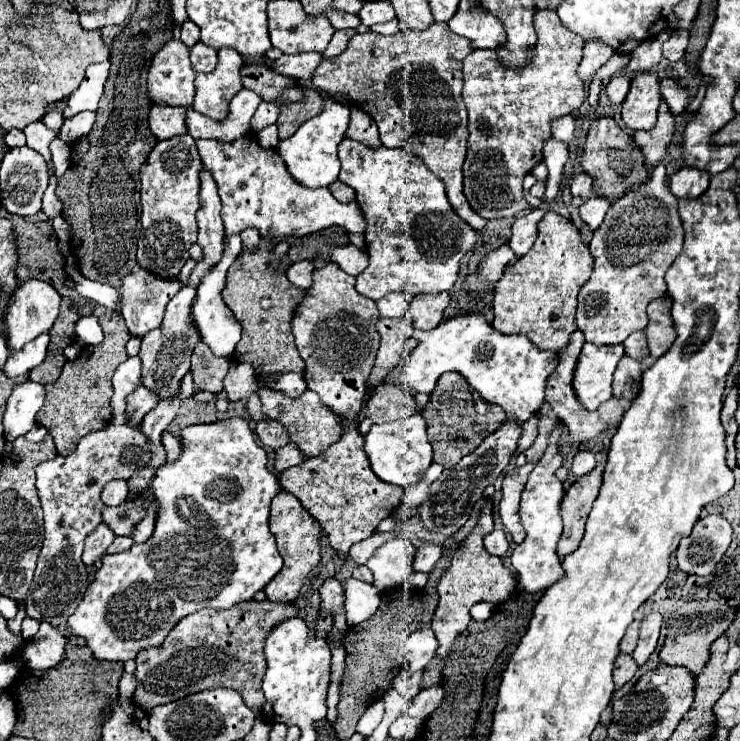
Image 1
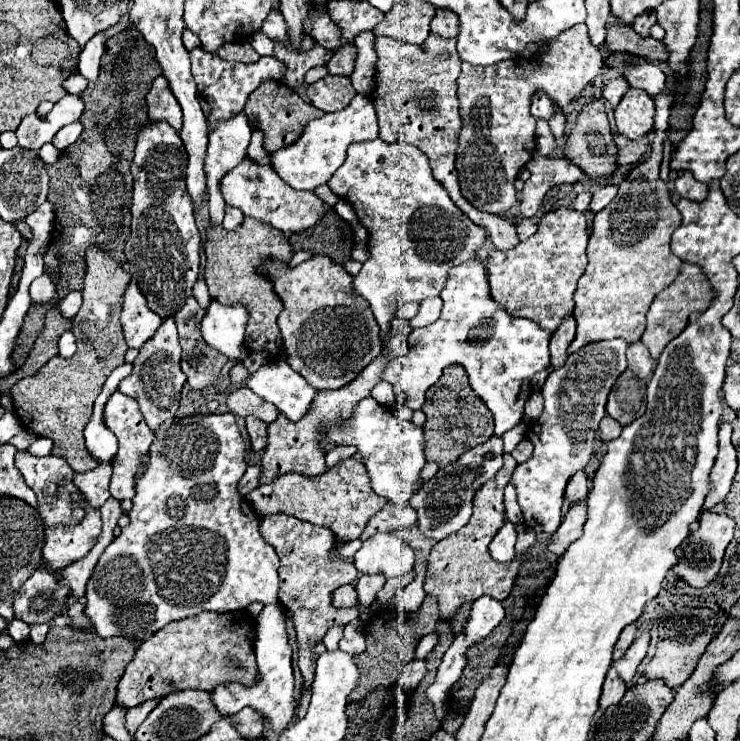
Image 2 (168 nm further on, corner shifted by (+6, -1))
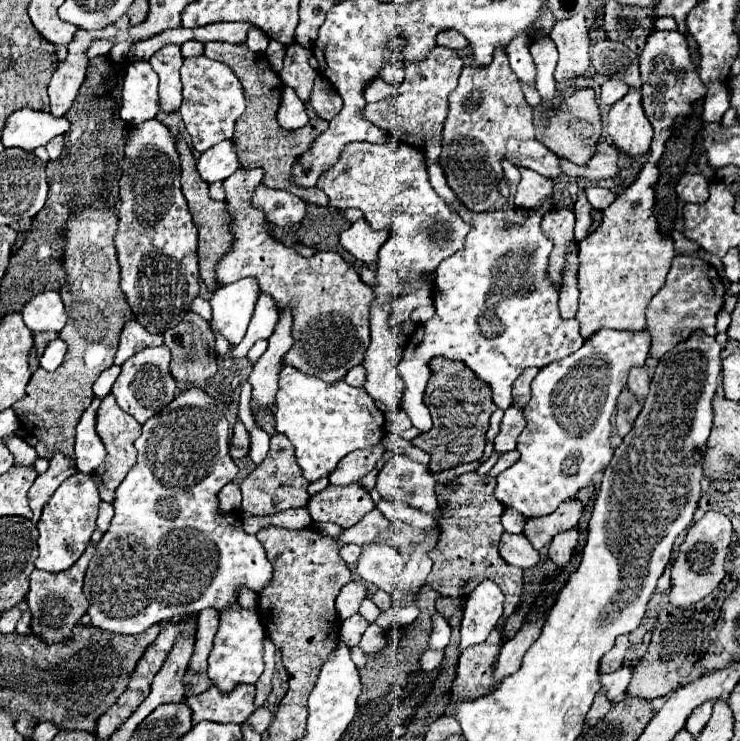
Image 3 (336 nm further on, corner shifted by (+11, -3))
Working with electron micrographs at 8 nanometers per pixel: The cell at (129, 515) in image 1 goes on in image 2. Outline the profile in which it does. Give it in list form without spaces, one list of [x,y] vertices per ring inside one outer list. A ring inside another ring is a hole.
[[[104,462],[95,469],[87,471],[87,473],[79,473],[75,477],[77,487],[81,489],[81,493],[85,495],[87,503],[93,509],[99,509],[110,498],[109,483],[112,472],[112,462]]]

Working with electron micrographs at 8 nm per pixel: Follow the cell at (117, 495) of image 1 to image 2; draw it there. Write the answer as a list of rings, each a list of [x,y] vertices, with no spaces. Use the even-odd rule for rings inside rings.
[[[113,393],[111,399],[105,405],[105,425],[117,435],[119,439],[119,451],[113,459],[113,477],[111,477],[111,485],[109,485],[109,493],[115,499],[131,499],[135,493],[135,483],[133,483],[133,475],[137,471],[137,465],[141,461],[141,457],[149,451],[151,441],[153,441],[153,431],[145,425],[145,419],[139,411],[139,403],[133,397],[127,397],[123,393]]]

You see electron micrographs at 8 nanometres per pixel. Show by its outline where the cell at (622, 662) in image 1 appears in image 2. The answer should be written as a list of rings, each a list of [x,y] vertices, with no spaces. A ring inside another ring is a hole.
[[[611,667],[609,673],[607,673],[607,679],[605,679],[605,683],[603,683],[603,693],[601,693],[599,707],[601,707],[601,709],[607,709],[609,705],[619,703],[619,701],[623,699],[623,695],[625,695],[625,689],[627,689],[625,681],[623,681],[623,679],[619,677],[619,673]]]

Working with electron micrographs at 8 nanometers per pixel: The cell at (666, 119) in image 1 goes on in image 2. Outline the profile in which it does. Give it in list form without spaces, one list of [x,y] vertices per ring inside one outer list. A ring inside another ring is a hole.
[[[615,135],[615,143],[619,147],[619,165],[629,165],[629,163],[637,163],[639,159],[643,159],[649,151],[651,151],[651,143],[649,137],[643,135],[639,141],[625,141],[625,135]]]

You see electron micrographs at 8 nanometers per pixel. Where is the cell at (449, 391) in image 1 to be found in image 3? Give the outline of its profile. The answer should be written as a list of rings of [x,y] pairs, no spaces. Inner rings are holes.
[[[434,357],[428,363],[430,381],[424,391],[424,403],[430,409],[434,427],[412,439],[412,445],[430,455],[430,469],[444,471],[460,463],[480,461],[484,455],[484,441],[490,423],[490,415],[498,409],[492,401],[492,389],[488,383],[480,381],[472,369],[460,361],[448,361],[444,357]]]

